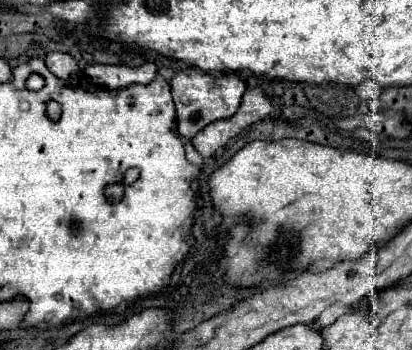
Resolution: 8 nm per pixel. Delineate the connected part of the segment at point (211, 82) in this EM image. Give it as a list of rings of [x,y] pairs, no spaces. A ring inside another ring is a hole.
[[[192,69],[188,73],[174,75],[170,85],[176,103],[176,127],[184,139],[192,139],[212,121],[232,117],[242,103],[242,95],[246,93],[246,81],[240,79],[236,73],[226,73],[226,75],[220,73],[216,77],[212,73]]]

